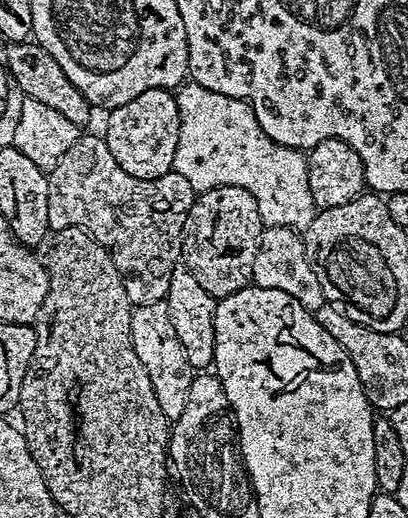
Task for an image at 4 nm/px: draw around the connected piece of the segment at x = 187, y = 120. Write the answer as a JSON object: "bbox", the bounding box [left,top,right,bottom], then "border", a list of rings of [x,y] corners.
{"bbox":[174,81,317,231],"border":[[[184,81],[175,94],[177,108],[181,116],[181,136],[177,142],[174,173],[185,176],[197,192],[221,188],[222,186],[240,186],[245,188],[257,200],[257,212],[261,212],[264,227],[290,226],[292,230],[302,231],[315,219],[317,207],[313,192],[309,190],[309,172],[307,154],[274,142],[257,124],[257,116],[248,102],[237,100],[233,96],[221,96],[221,92],[209,92],[201,84]]]}

